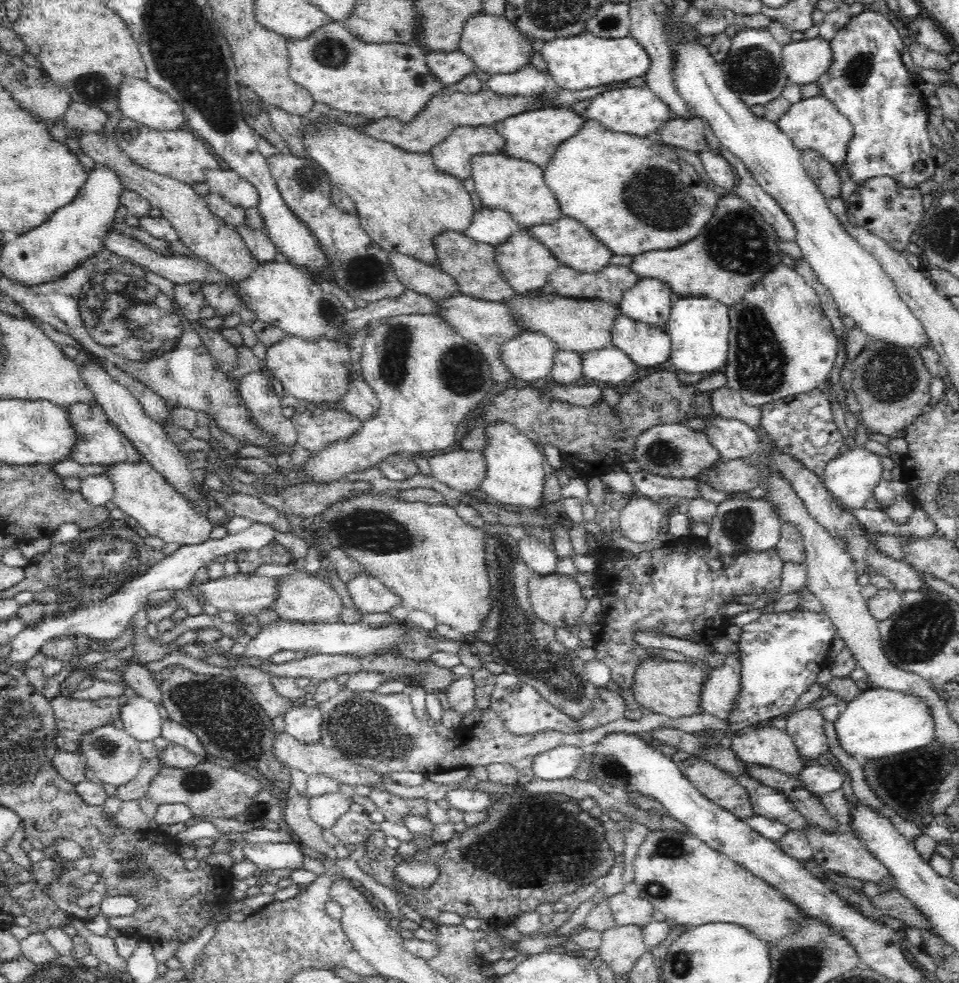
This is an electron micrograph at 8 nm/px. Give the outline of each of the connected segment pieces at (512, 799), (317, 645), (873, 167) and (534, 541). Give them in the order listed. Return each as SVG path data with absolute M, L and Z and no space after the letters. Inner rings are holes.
M553 793L542 796L528 796L516 798L520 794L504 794L495 796L487 811L485 820L477 825L468 827L464 832L456 832L454 836L443 843L435 843L422 850L417 850L409 857L397 857L399 861L414 862L414 860L427 859L438 866L440 874L432 886L422 889L408 887L399 882L394 875L392 858L374 856L374 838L368 836L365 844L364 856L357 862L358 866L368 873L378 883L389 888L391 882L398 884L399 890L407 900L407 904L423 919L438 921L444 912L455 913L458 918L480 918L496 928L511 925L514 920L526 912L536 911L543 902L556 902L559 898L570 896L578 886L586 886L597 882L606 876L614 864L615 853L606 842L605 828L602 820L592 817L585 812L578 802L564 795ZM532 834L542 834L536 842L532 842Z
M282 619L272 621L271 624L260 628L259 634L250 640L244 657L256 657L258 659L271 659L273 654L280 651L302 651L308 655L338 654L349 656L367 656L378 649L398 647L409 640L407 623L395 623L387 626L374 627L370 624L357 621L355 624L302 624L302 622L288 622Z
M862 11L829 41L831 64L817 84L823 98L830 99L854 127L844 165L856 189L878 176L890 176L906 188L932 180L938 164L931 154L928 106L902 61L906 46L887 14ZM916 162L924 165L922 172L916 171Z
M531 533L522 539L518 539L517 551L520 560L534 573L541 575L556 573L558 556L540 542L538 536Z

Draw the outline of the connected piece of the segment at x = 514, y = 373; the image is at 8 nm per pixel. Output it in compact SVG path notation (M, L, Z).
M521 331L518 336L511 337L498 346L497 358L501 366L509 372L512 382L517 378L524 382L536 382L549 374L552 358L557 351L554 342L551 342L546 335L540 332Z

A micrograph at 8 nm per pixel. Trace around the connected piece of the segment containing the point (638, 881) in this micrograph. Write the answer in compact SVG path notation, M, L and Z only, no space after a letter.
M650 830L637 850L633 869L633 882L640 888L639 897L650 901L657 911L663 912L668 924L689 924L693 927L712 923L736 924L749 929L768 946L795 931L806 916L778 889L750 874L750 871L740 867L739 864L726 858L726 855L710 848L710 845L690 833Z

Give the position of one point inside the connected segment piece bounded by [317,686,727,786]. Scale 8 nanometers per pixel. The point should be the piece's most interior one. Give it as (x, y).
(380, 732)

